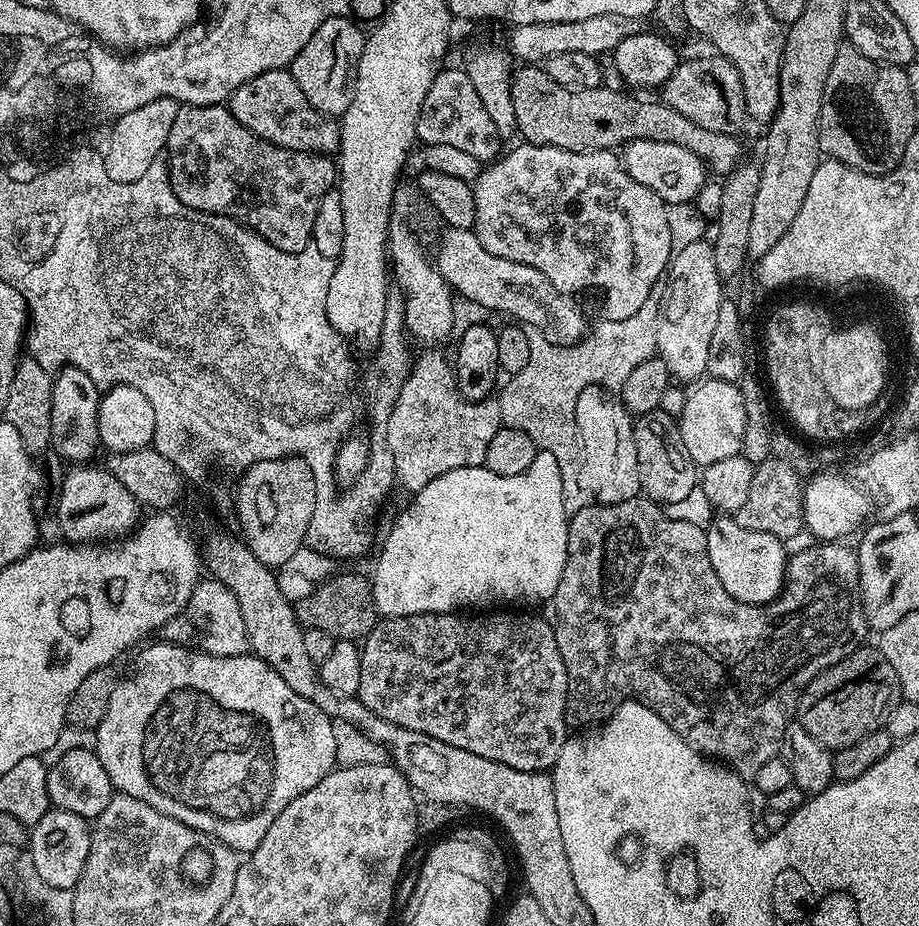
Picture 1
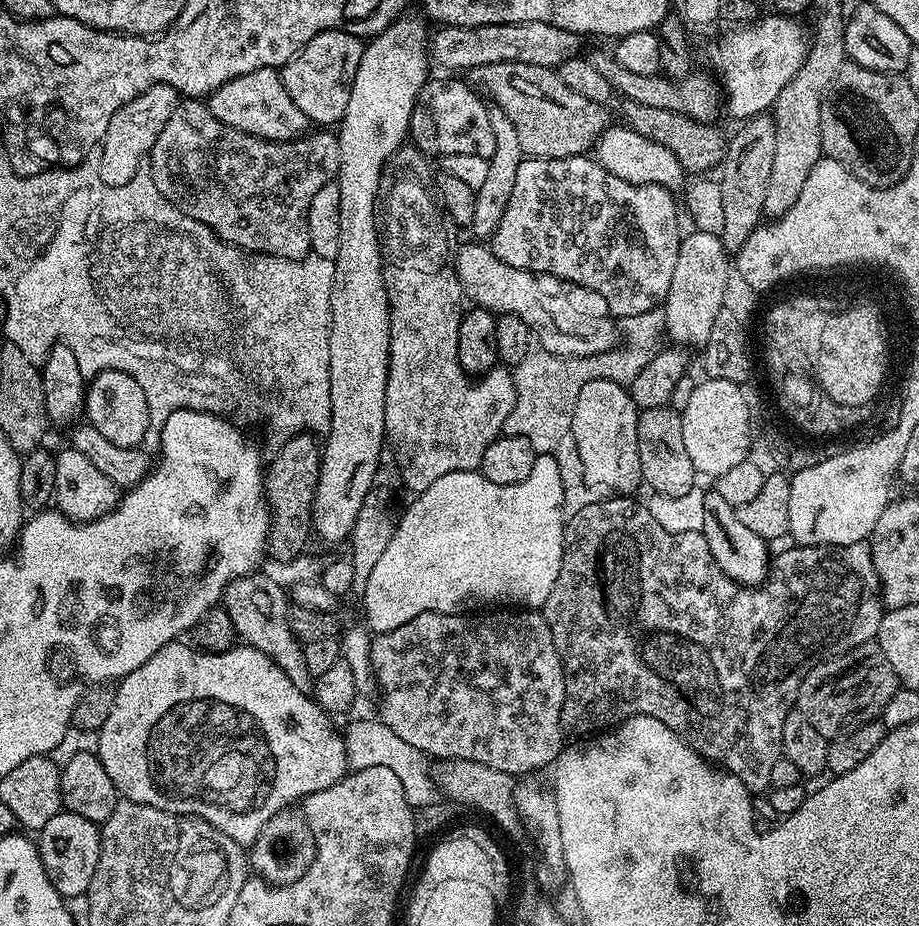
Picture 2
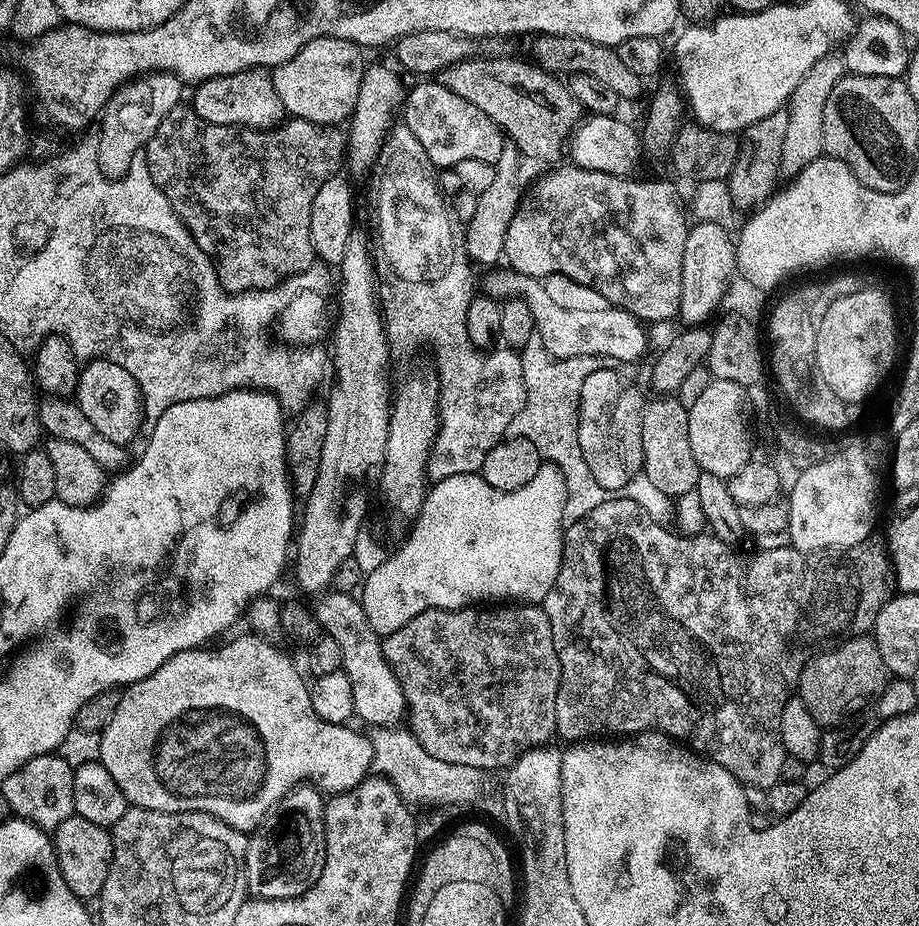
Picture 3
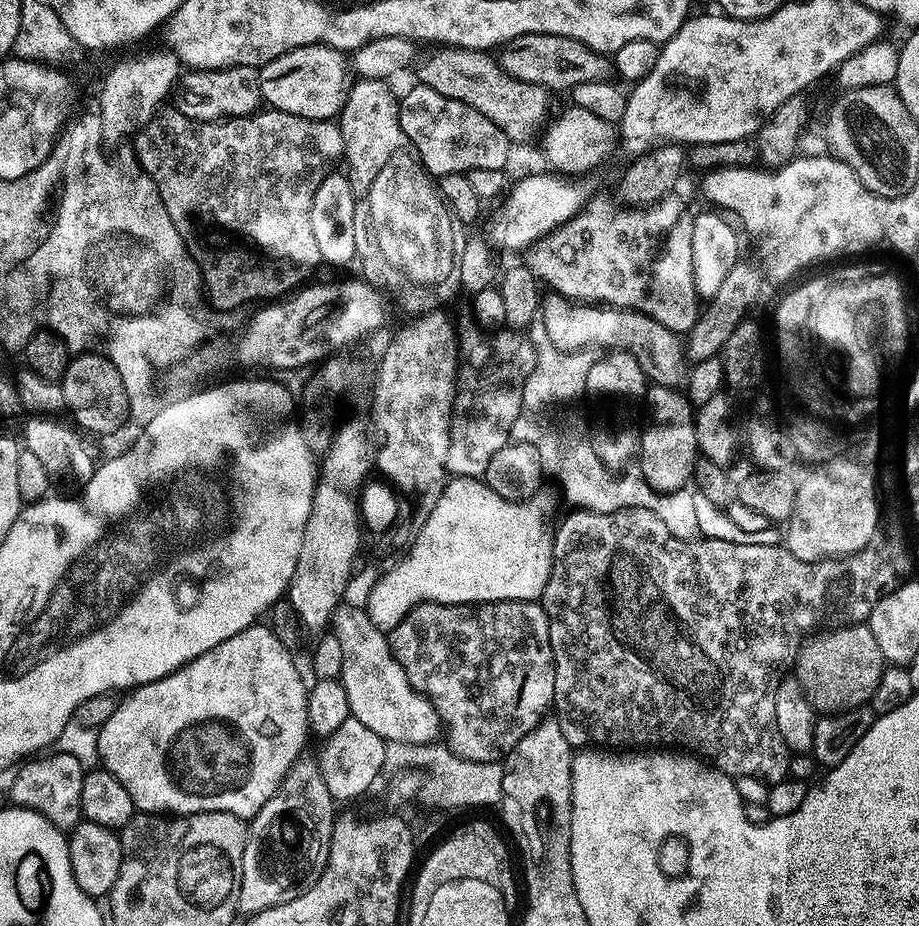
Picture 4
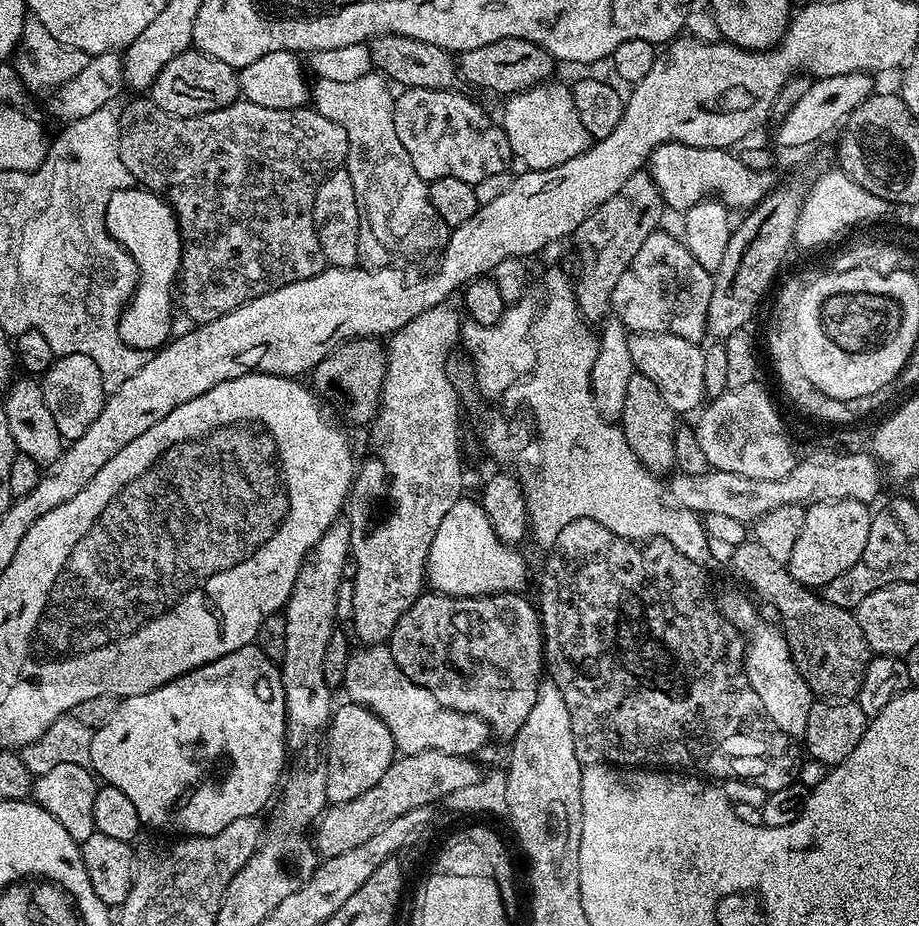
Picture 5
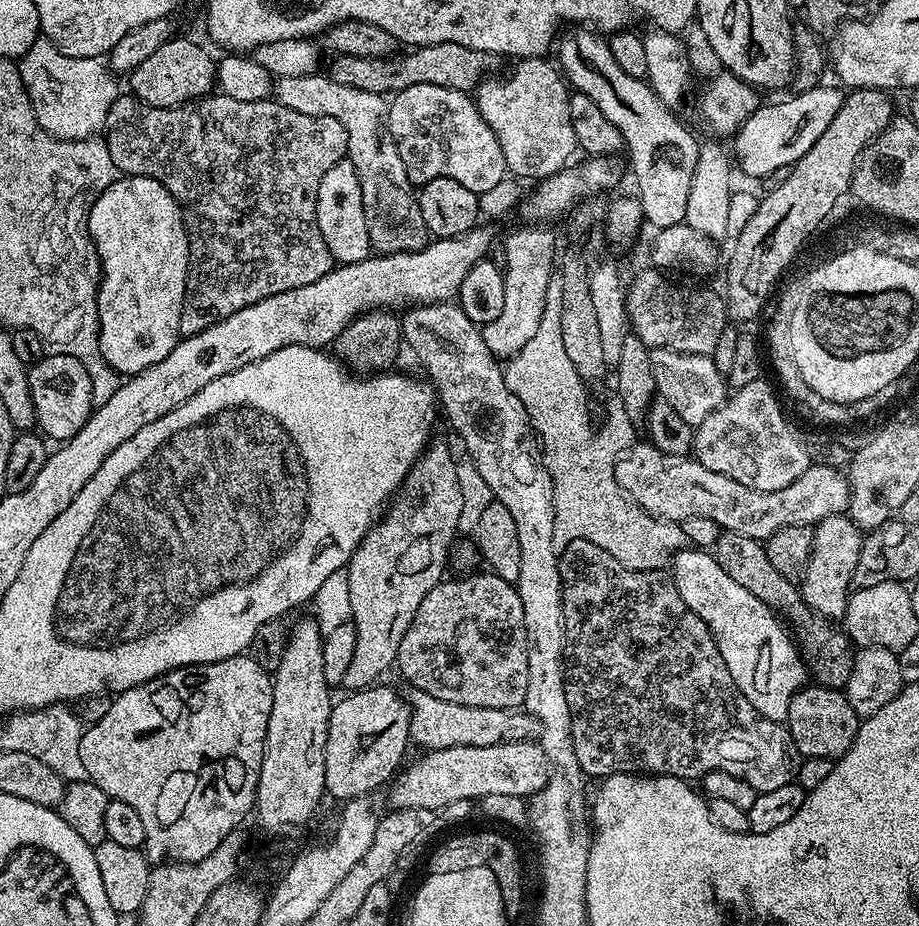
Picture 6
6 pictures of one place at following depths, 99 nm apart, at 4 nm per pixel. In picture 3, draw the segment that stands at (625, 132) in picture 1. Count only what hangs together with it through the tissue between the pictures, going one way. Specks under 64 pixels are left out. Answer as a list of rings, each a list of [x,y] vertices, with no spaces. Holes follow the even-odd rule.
[[[477,54],[471,60],[459,60],[446,66],[438,73],[438,82],[446,86],[446,90],[454,90],[458,98],[466,98],[466,102],[478,106],[490,122],[500,127],[505,137],[519,150],[521,157],[532,160],[556,160],[560,156],[560,146],[565,145],[566,139],[573,128],[582,119],[580,103],[570,94],[567,83],[549,72],[524,60],[511,60],[508,56],[483,56]]]

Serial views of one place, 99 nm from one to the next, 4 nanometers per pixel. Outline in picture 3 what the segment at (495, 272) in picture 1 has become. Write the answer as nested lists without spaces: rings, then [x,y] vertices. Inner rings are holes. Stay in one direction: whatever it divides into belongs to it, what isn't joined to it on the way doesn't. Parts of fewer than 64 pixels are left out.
[[[511,270],[505,271],[505,276],[500,276],[496,284],[504,294],[519,294],[523,298],[530,312],[533,315],[535,331],[542,338],[544,349],[552,355],[555,360],[565,360],[566,358],[578,358],[579,356],[603,356],[605,361],[621,360],[628,364],[631,360],[640,360],[644,356],[644,351],[648,348],[648,336],[644,333],[645,325],[632,316],[624,308],[615,306],[600,306],[604,308],[567,308],[564,304],[559,304],[550,293],[544,289],[545,284],[535,276],[523,276],[520,272]]]

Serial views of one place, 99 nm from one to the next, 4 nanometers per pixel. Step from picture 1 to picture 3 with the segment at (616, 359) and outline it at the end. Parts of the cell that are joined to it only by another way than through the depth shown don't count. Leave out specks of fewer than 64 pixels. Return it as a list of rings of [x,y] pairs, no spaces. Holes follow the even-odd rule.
[[[536,331],[522,347],[522,374],[524,386],[530,386],[532,394],[542,396],[526,396],[522,410],[510,422],[508,436],[521,436],[534,446],[538,446],[541,461],[558,466],[562,470],[562,478],[566,478],[566,494],[570,494],[570,502],[564,507],[565,521],[581,520],[590,510],[602,506],[606,493],[598,482],[594,482],[594,474],[590,474],[590,466],[586,466],[586,458],[582,458],[582,446],[578,446],[578,426],[580,425],[580,395],[582,382],[594,370],[605,367],[603,356],[579,356],[555,360],[544,349],[542,338]]]

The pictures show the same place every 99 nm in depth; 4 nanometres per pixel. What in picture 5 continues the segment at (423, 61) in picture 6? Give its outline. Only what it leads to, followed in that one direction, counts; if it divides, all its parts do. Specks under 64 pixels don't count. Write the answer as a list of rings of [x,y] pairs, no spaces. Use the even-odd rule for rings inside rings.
[[[502,38],[486,46],[461,53],[458,58],[458,72],[461,79],[474,86],[492,90],[501,96],[524,92],[535,84],[545,83],[556,62],[545,48],[530,42],[528,39]]]

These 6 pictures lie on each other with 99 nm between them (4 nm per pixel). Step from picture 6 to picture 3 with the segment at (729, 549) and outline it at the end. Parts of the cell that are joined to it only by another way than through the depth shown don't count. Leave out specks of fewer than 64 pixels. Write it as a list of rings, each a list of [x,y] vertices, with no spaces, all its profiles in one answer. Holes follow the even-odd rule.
[[[860,634],[853,638],[845,639],[827,650],[817,651],[816,655],[804,665],[800,672],[800,683],[798,685],[798,699],[806,702],[806,710],[814,714],[814,718],[822,726],[835,726],[845,723],[849,718],[863,713],[864,708],[873,703],[877,696],[882,694],[882,690],[888,685],[890,673],[886,662],[882,662],[882,654],[878,650],[875,639],[867,635]]]

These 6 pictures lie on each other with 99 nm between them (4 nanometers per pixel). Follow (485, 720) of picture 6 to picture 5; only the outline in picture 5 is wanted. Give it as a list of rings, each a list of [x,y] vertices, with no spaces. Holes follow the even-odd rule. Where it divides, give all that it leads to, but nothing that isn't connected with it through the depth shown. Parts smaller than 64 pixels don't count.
[[[369,644],[355,649],[346,662],[346,678],[342,685],[347,699],[353,704],[361,704],[368,708],[390,730],[396,743],[397,753],[409,756],[426,750],[438,750],[442,754],[475,757],[490,741],[490,729],[482,718],[474,714],[466,714],[458,710],[450,710],[430,694],[422,686],[410,682],[402,670],[398,670],[398,662],[394,662],[394,654],[384,644]]]

